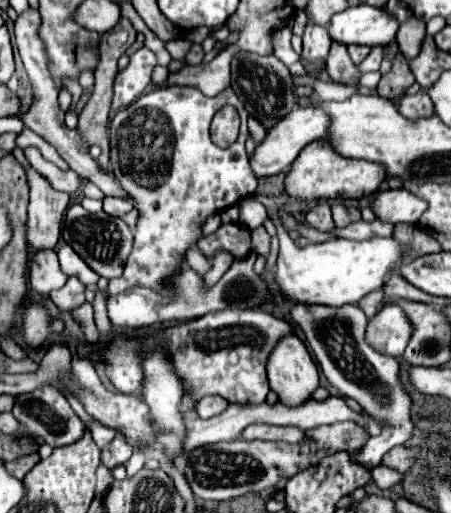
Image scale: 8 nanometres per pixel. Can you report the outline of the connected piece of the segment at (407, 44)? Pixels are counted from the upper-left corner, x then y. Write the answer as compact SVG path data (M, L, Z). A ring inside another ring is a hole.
M412 18L404 24L400 24L400 30L396 34L396 42L398 42L398 50L410 60L410 58L416 58L418 52L420 52L420 44L426 36L426 26Z

